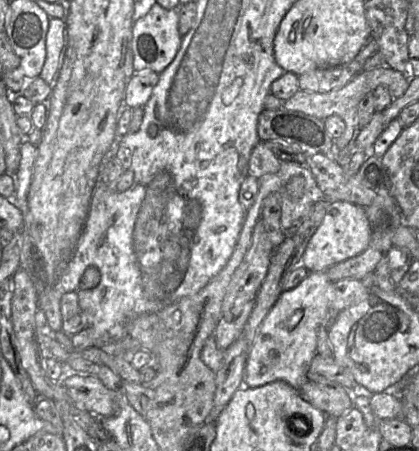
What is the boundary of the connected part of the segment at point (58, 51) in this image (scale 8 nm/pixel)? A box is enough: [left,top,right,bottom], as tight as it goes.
[39,18,65,86]

